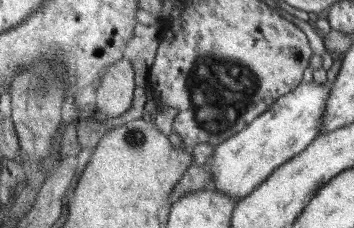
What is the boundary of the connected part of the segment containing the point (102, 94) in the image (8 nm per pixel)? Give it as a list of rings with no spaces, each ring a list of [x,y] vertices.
[[[123,58],[111,65],[96,89],[96,105],[101,115],[120,117],[132,107],[136,89],[135,71],[131,61]]]

